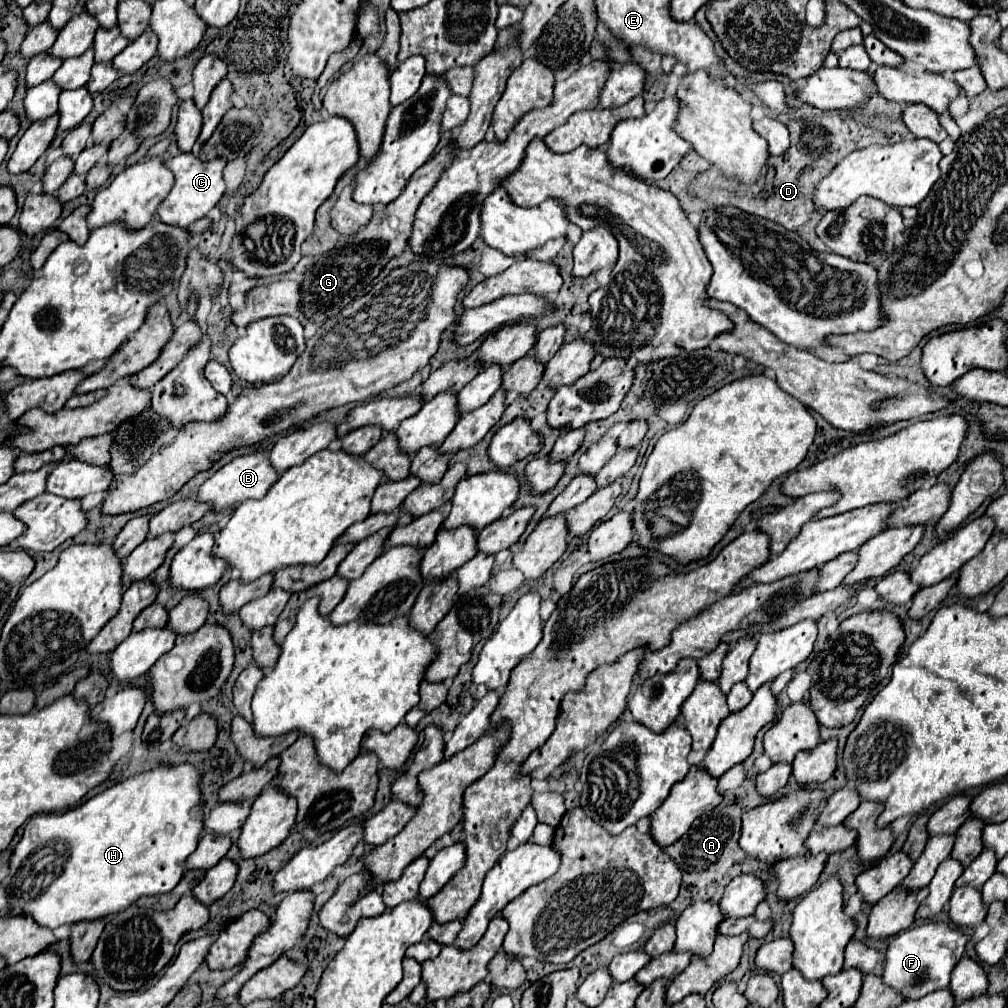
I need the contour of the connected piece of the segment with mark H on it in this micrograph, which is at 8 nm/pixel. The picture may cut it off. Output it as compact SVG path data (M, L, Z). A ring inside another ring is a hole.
M181 764L181 766L173 766L173 768L155 768L155 770L131 776L131 778L107 788L105 792L89 798L85 804L81 804L69 812L33 816L27 822L25 832L23 832L21 840L17 842L17 846L9 858L9 874L7 874L7 878L1 880L1 886L7 892L11 914L29 914L39 926L55 930L63 924L93 922L93 920L101 920L109 914L117 914L117 912L125 910L127 906L131 906L133 902L137 902L141 896L157 896L157 894L171 892L177 886L177 882L181 880L181 876L185 872L185 860L195 850L197 840L199 840L201 830L203 830L203 818L191 818L191 814L189 814L189 810L195 804L199 804L199 772L191 764Z

